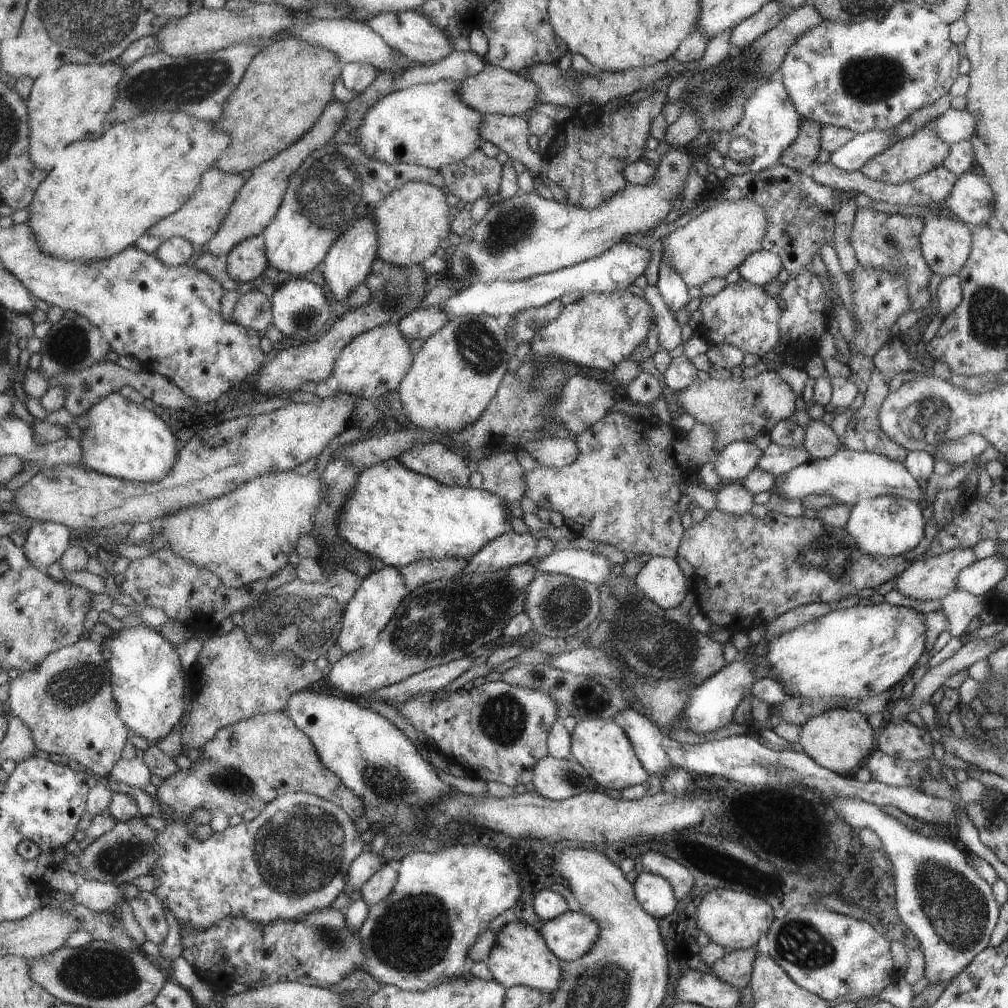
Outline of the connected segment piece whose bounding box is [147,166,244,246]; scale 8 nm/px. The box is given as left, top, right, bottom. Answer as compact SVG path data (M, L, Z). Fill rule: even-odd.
M212 166L200 178L200 186L196 193L176 213L170 214L148 229L148 235L161 238L162 241L171 237L181 237L189 240L194 246L204 245L209 238L213 238L213 234L220 229L228 216L234 201L233 192L239 193L243 186L243 178L239 174L229 174Z

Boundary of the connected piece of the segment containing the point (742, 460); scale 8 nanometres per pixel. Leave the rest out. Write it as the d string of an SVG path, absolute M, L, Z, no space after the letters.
M751 441L732 442L715 454L712 462L715 474L722 483L739 482L755 468L761 450Z

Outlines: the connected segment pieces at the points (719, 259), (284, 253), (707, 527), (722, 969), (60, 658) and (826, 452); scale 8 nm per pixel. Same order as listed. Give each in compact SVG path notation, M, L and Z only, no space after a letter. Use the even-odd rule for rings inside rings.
M745 197L721 200L691 218L685 226L665 235L660 258L667 258L688 287L699 288L711 278L724 278L743 264L749 254L761 249L767 234L768 212L760 203Z
M329 142L313 150L291 175L276 216L261 234L268 247L269 268L291 276L311 272L324 260L332 242L341 233L365 214L369 216L393 189L411 181L426 182L437 188L445 186L444 176L439 170L407 163L379 162L354 143Z
M713 509L707 513L705 518L702 518L699 522L693 523L692 526L685 529L684 536L681 537L680 548L677 549L677 554L685 558L693 568L691 586L696 593L695 604L698 606L699 612L706 616L711 624L733 632L748 632L750 629L766 625L780 614L783 614L783 612L787 612L791 608L797 608L797 606L811 604L813 602L837 603L841 602L841 599L849 598L849 596L857 594L857 592L871 592L877 589L880 584L889 580L889 578L899 576L907 568L906 566L912 563L911 560L905 558L905 553L897 556L881 557L865 554L865 550L857 550L857 546L853 544L853 538L849 536L847 530L844 528L834 529L833 526L825 526L825 522L821 522L821 518L805 518L803 516L788 517L773 511L768 511L763 518L759 519L751 516L749 512L733 515Z
M757 946L746 949L735 949L726 953L713 962L710 966L712 973L721 981L729 983L738 991L749 984L751 968L755 956L762 951Z
M97 634L81 637L80 641L65 646L49 658L45 658L37 668L22 671L11 681L8 706L10 712L21 718L31 729L37 750L48 754L61 754L86 766L93 773L107 777L113 767L122 759L125 741L129 738L128 727L121 720L115 692L113 692L113 673L105 656L104 639Z
M810 419L804 428L804 444L811 459L823 459L833 456L842 441L821 420Z

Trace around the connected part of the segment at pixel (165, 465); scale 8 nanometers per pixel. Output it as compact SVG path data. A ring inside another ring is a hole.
M120 391L109 394L107 398L99 400L93 408L89 408L83 416L79 416L77 424L83 430L81 446L84 450L84 462L88 469L112 477L121 478L131 482L157 482L172 469L176 456L183 440L173 436L169 426L141 404L126 399Z

